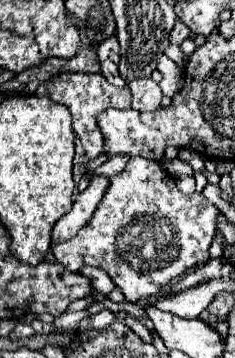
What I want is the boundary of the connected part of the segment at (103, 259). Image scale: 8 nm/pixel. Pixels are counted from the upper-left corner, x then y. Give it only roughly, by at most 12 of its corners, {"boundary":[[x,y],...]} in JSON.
{"boundary":[[132,157],[76,237],[72,273],[126,301],[204,265],[218,207]]}

